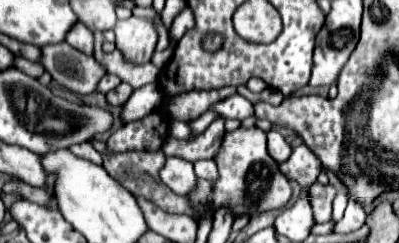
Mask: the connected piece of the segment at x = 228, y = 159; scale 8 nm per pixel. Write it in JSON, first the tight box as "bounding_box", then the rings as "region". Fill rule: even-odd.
{"bounding_box":[186,128,292,224],"region":[[[238,128],[224,134],[224,142],[214,158],[218,164],[216,180],[198,180],[194,190],[186,196],[190,208],[194,210],[194,220],[200,224],[208,210],[216,212],[218,208],[228,208],[234,218],[248,214],[262,214],[268,210],[278,210],[288,204],[292,198],[290,180],[280,172],[280,164],[266,150],[266,132],[260,128]]]}

